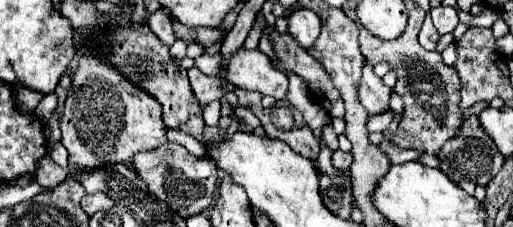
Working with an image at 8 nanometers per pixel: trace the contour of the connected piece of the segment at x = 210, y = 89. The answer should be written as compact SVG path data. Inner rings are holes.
M192 67L188 71L188 77L190 77L192 91L194 91L196 99L200 101L200 105L222 99L230 91L230 85L224 83L220 77L208 77L208 75L200 73L200 69L196 69L196 67Z

